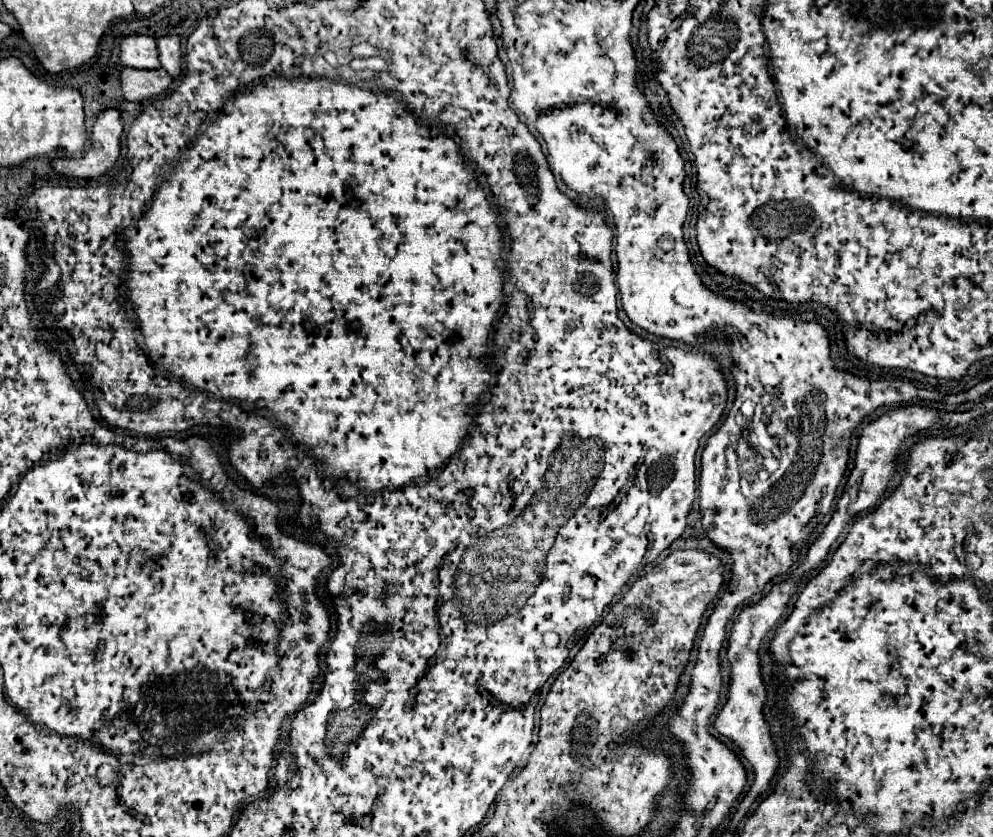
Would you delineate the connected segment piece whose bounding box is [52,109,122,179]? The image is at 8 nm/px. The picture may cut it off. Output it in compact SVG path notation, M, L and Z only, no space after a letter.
M106 109L94 121L90 149L86 149L82 157L54 159L52 169L68 177L84 177L84 179L100 177L108 169L112 169L112 165L120 155L120 135L122 135L120 111Z

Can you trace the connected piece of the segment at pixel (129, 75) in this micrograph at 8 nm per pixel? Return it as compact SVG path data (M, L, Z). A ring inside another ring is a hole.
M124 67L120 71L120 87L122 95L128 101L144 101L154 99L162 93L166 93L172 85L172 77L160 67L160 69L132 69Z

